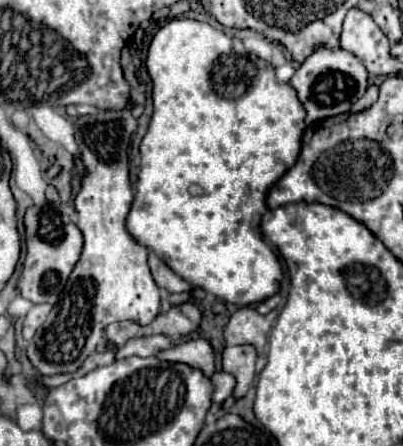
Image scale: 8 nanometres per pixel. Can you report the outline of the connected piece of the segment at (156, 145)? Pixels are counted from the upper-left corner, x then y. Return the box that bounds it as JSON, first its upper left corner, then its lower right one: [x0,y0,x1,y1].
[126,19,306,307]

